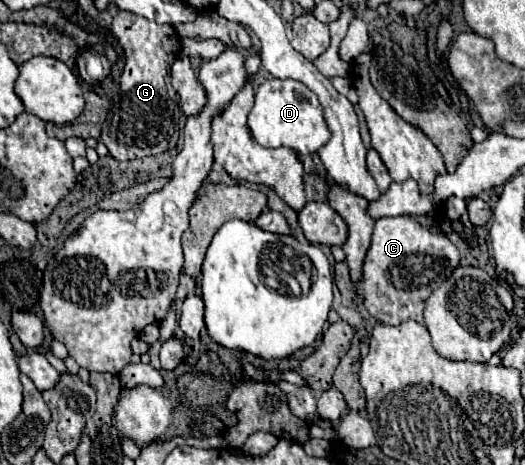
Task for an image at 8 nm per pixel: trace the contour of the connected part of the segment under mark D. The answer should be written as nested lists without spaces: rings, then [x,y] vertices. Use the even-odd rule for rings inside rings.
[[[266,77],[262,81],[256,91],[254,107],[248,115],[248,127],[262,147],[290,147],[298,155],[312,155],[330,139],[324,109],[316,93],[294,79]]]

